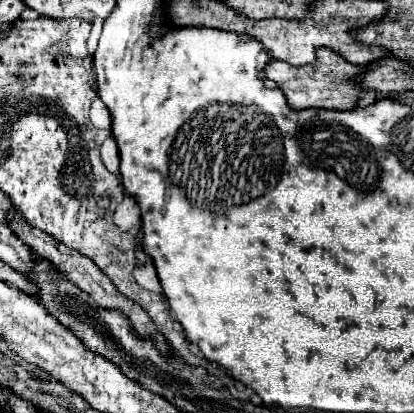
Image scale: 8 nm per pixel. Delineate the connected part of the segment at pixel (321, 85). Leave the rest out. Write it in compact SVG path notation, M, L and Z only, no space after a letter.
M320 47L316 51L316 61L304 67L294 67L284 61L272 61L266 69L266 77L276 81L276 85L284 91L288 105L292 109L308 109L308 107L318 107L318 109L336 109L336 111L346 111L354 109L358 95L364 91L362 85L358 85L354 79L362 75L362 67L348 63L340 53Z

